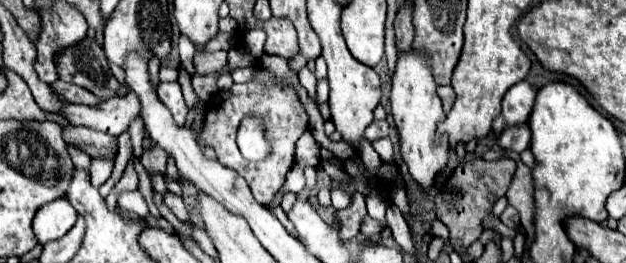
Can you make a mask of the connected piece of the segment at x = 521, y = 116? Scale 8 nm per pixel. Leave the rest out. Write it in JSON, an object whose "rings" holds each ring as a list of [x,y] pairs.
{"rings":[[[527,81],[515,83],[503,97],[503,111],[505,125],[519,125],[521,121],[529,119],[529,113],[535,103],[535,89]]]}

